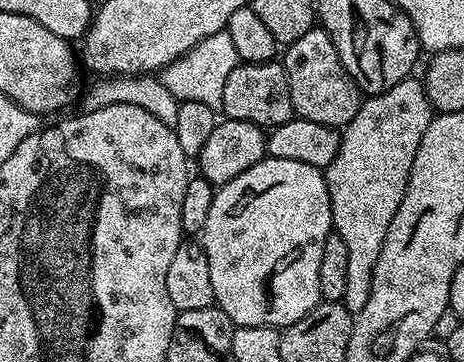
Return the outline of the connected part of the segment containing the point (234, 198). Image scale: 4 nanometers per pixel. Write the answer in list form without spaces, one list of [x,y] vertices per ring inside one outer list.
[[[264,156],[253,168],[241,172],[224,186],[218,187],[213,196],[213,208],[209,208],[209,220],[205,220],[205,228],[201,235],[203,251],[209,260],[209,276],[213,279],[213,296],[215,305],[229,316],[229,320],[236,326],[273,326],[286,328],[291,326],[301,316],[305,316],[318,302],[319,277],[321,276],[321,251],[325,248],[325,240],[333,233],[331,225],[331,205],[327,191],[327,179],[324,171],[317,166],[301,164],[301,160],[285,160],[284,158],[269,158]]]

